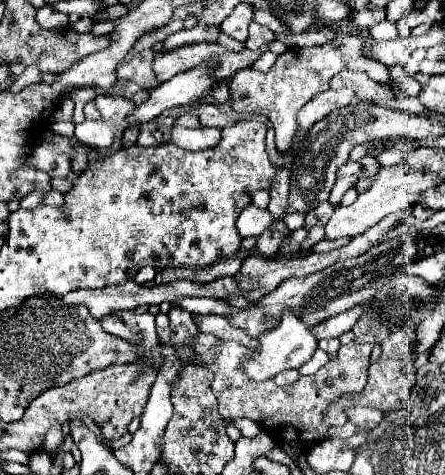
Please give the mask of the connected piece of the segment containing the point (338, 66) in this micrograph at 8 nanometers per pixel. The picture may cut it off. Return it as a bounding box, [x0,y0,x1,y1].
[229,43,345,153]

